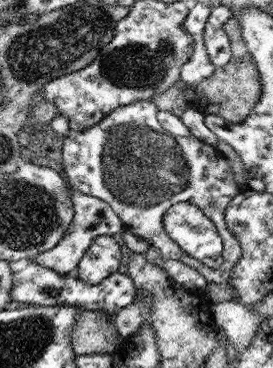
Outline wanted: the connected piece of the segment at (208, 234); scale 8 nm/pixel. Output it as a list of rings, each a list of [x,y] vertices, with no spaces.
[[[178,202],[163,215],[163,227],[169,240],[175,242],[187,255],[209,268],[222,263],[222,239],[215,224],[196,204]]]

